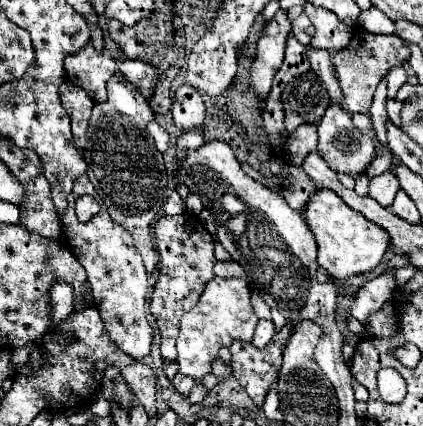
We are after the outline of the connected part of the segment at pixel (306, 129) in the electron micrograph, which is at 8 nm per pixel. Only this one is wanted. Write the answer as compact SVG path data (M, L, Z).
M316 123L298 127L292 135L288 135L286 143L284 143L284 151L288 155L288 163L290 165L302 165L304 157L316 149L318 145L318 137L316 137Z

